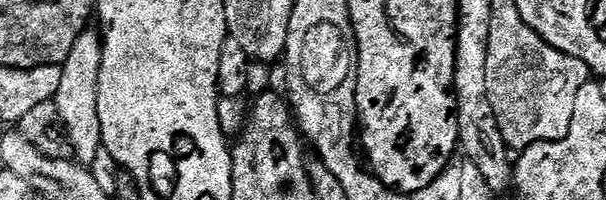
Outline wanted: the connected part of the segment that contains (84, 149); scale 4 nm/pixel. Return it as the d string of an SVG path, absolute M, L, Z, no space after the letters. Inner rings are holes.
M92 31L82 33L70 50L70 58L60 65L62 83L58 85L55 98L60 121L64 124L64 134L72 145L75 159L85 166L91 166L94 154L98 154L104 143L102 122L98 122L98 78L102 74L104 42L99 31Z

